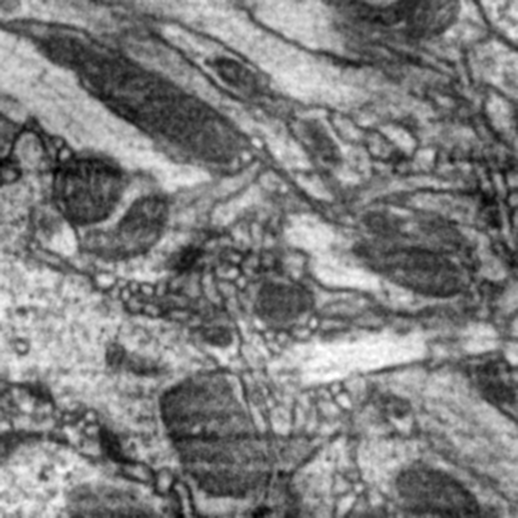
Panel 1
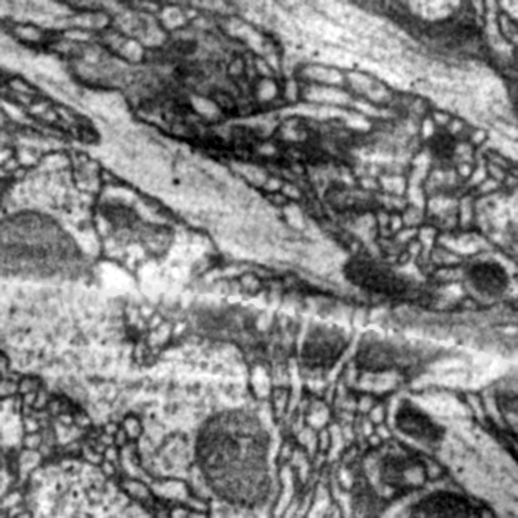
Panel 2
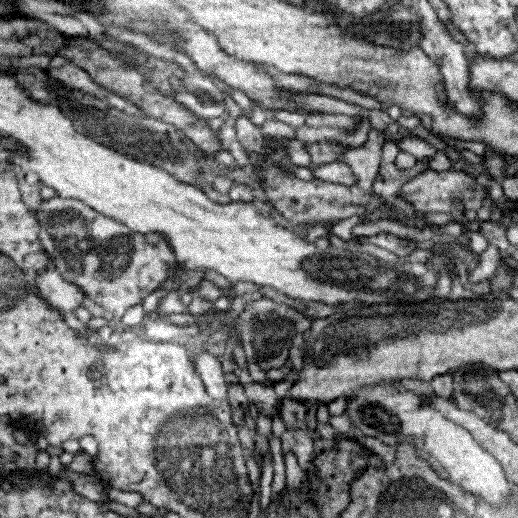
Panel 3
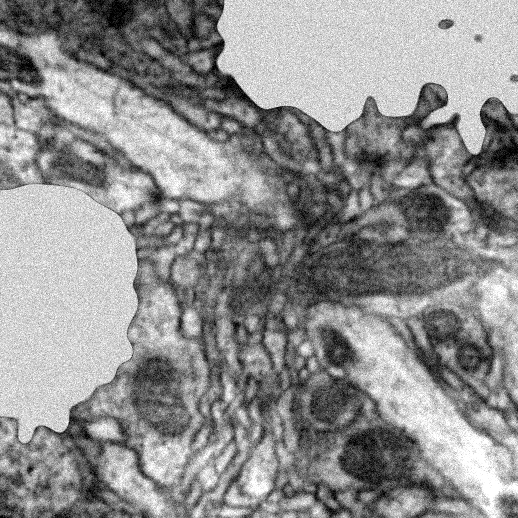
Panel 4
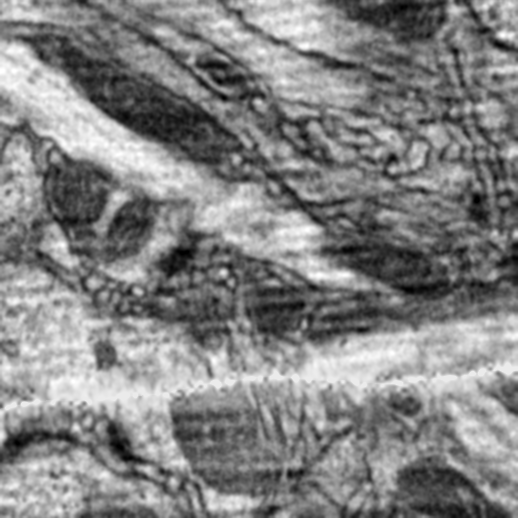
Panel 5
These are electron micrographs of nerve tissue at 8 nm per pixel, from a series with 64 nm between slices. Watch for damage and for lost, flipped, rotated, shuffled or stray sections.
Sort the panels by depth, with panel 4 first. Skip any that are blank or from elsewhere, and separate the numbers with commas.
4, 2, 3, 5, 1

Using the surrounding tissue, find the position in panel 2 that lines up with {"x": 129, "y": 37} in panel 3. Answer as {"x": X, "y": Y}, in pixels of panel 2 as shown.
{"x": 196, "y": 26}

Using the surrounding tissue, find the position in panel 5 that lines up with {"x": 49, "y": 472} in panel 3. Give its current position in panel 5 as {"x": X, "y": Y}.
{"x": 69, "y": 438}

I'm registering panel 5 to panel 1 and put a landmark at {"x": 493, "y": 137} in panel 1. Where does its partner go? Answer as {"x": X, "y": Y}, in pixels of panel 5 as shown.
{"x": 484, "y": 138}

